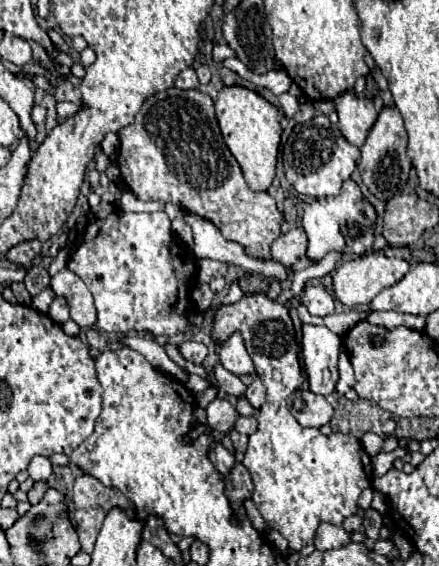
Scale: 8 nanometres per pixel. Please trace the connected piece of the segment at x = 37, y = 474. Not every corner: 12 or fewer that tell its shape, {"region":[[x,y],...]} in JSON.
{"region":[[34,457],[28,473],[34,481],[48,481],[52,465],[48,457]]}

